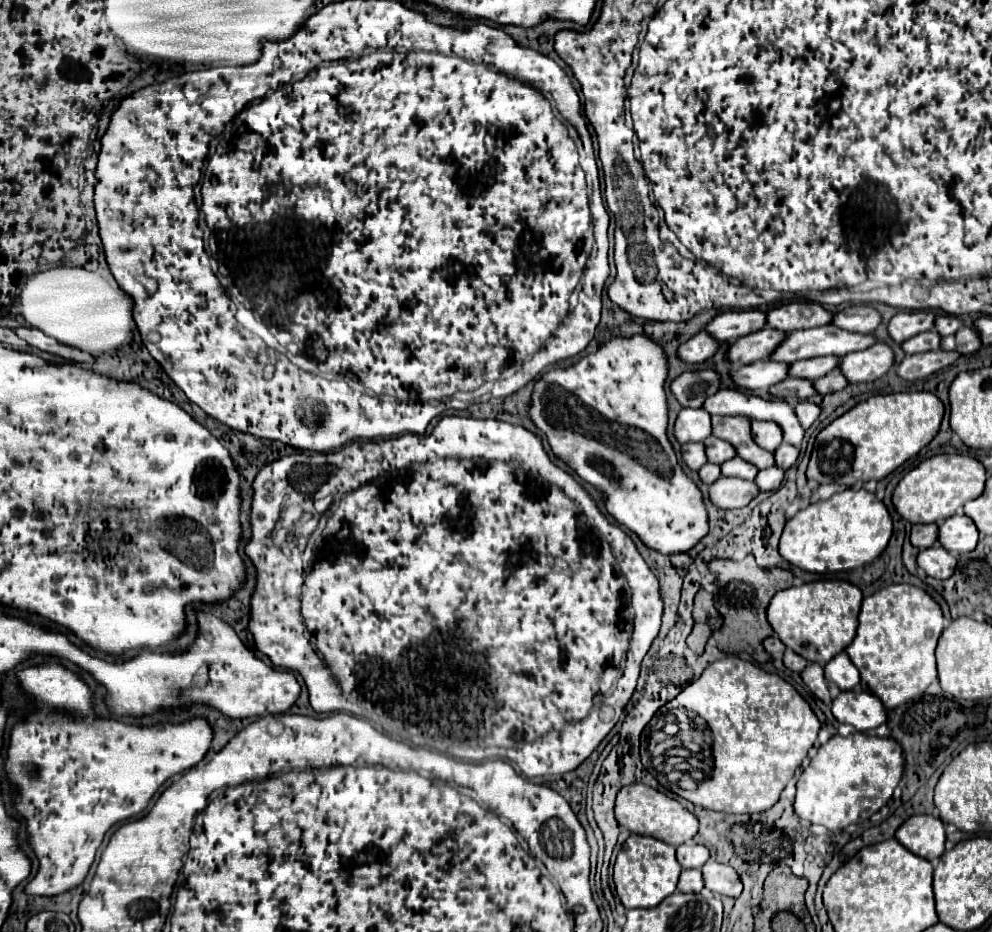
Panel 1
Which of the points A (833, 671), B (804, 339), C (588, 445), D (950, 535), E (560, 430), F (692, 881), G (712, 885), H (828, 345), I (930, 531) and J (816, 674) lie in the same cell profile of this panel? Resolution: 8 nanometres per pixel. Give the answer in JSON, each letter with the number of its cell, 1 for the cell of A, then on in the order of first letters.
{"A":1,"B":2,"C":3,"D":4,"E":3,"F":5,"G":6,"H":2,"I":7,"J":8}

